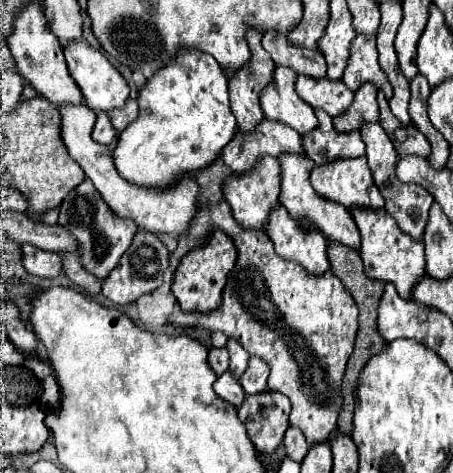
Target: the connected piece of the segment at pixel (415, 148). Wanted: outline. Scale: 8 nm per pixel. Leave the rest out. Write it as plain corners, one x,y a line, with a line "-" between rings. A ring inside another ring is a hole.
409,123
407,129
409,129
409,139
405,143
397,143
395,141
397,153
399,155
419,155
419,157
427,157
429,155
429,141
427,141
427,137
413,123

